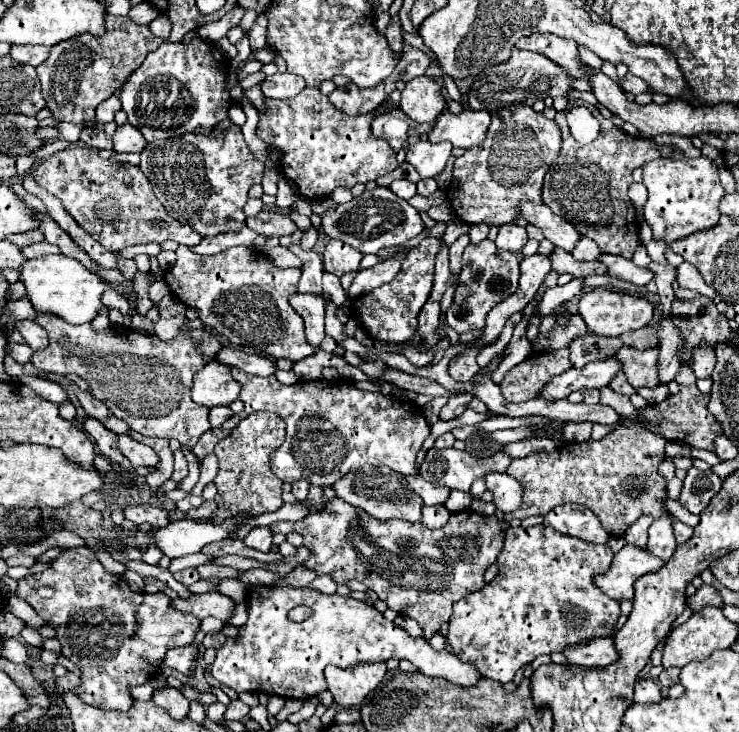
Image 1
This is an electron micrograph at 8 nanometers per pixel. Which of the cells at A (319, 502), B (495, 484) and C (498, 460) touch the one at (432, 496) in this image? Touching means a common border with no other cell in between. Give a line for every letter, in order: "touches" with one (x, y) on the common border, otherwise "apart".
A: apart
B: apart
C: touches (433, 483)

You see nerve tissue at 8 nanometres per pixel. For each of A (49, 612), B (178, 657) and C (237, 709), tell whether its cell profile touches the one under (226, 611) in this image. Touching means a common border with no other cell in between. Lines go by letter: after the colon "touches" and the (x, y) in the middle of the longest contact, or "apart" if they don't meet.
A: touches (183, 611)
B: apart
C: apart

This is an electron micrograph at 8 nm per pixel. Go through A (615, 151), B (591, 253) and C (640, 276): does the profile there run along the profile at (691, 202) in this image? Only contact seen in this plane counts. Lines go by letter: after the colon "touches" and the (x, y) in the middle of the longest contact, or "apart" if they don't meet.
A: touches (650, 160)
B: apart
C: apart

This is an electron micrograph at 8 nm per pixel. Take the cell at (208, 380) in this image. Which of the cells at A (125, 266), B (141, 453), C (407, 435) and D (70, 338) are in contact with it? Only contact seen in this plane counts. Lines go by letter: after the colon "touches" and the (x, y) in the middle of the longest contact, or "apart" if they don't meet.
A: apart
B: apart
C: touches (236, 381)
D: touches (192, 384)

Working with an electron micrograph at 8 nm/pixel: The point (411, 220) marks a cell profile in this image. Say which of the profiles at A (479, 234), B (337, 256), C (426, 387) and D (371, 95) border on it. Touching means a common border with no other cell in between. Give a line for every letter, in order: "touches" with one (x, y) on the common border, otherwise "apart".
A: apart
B: touches (348, 245)
C: apart
D: apart

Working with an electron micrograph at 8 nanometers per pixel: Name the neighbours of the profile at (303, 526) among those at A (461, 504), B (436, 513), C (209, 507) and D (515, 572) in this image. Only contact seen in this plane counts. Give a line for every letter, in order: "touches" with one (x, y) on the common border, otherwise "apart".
A: touches (461, 511)
B: touches (437, 527)
C: apart
D: touches (463, 597)

